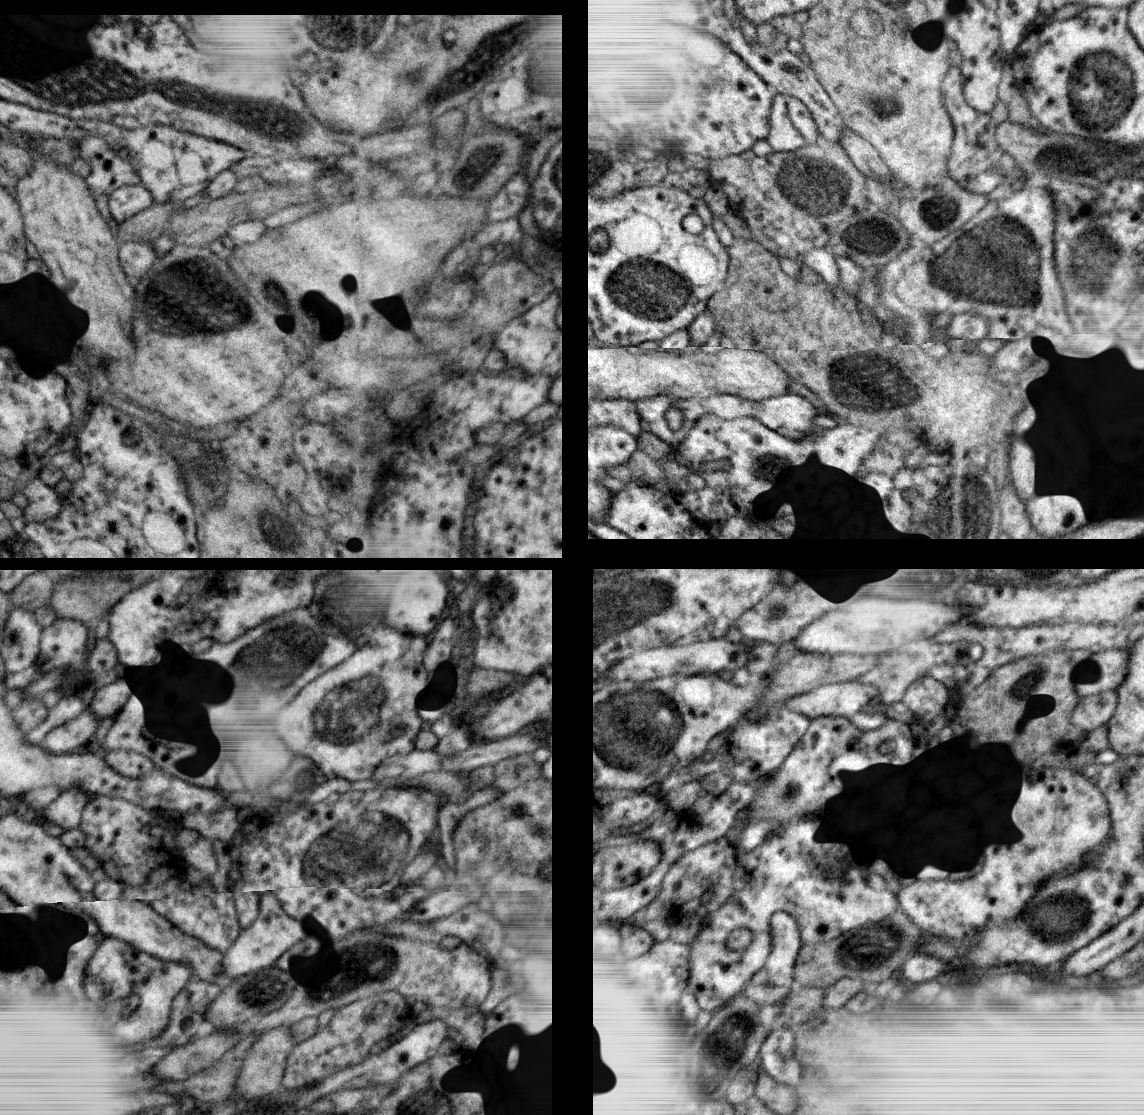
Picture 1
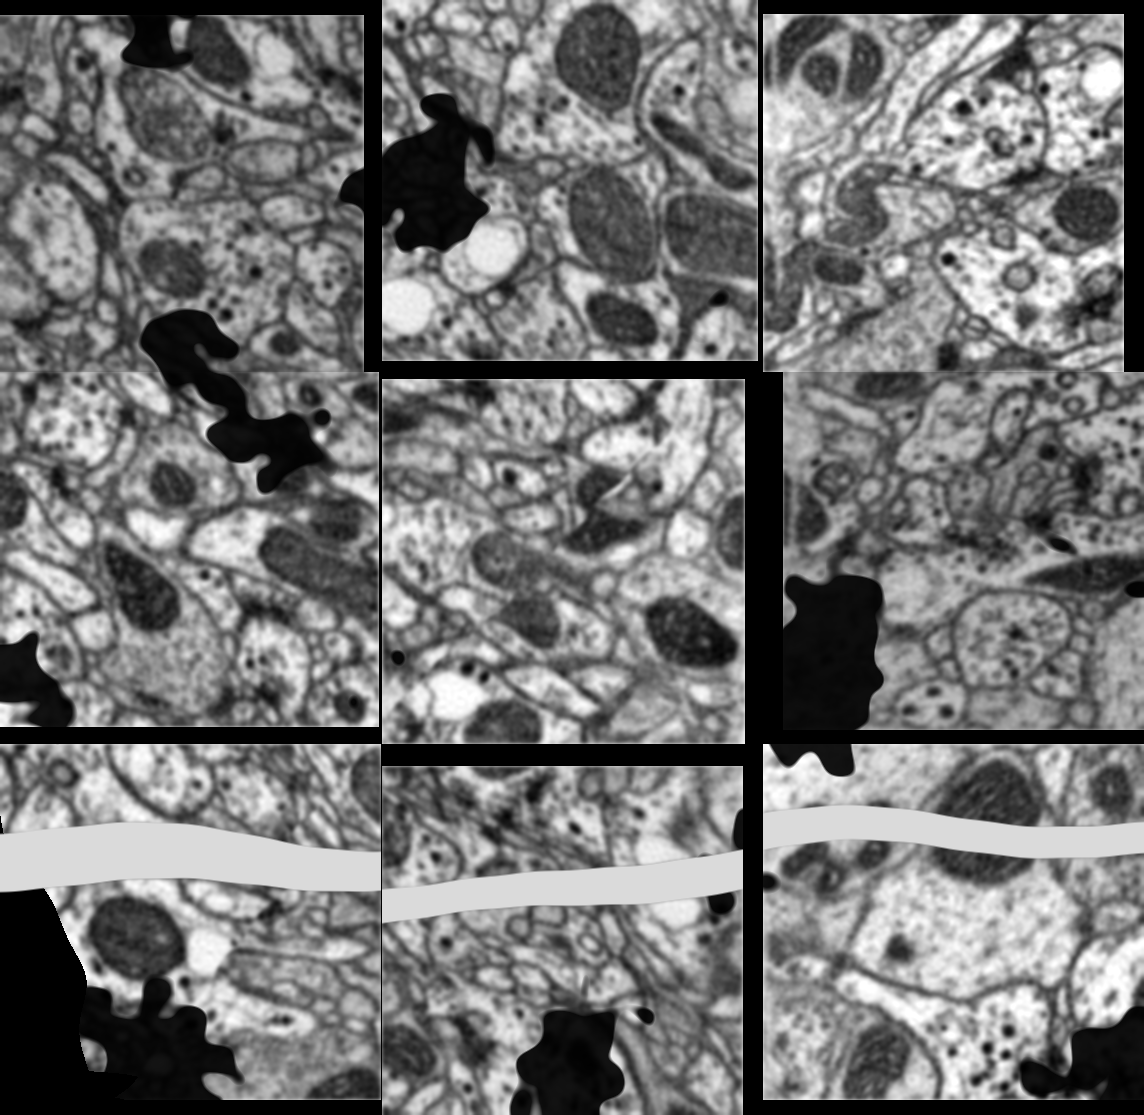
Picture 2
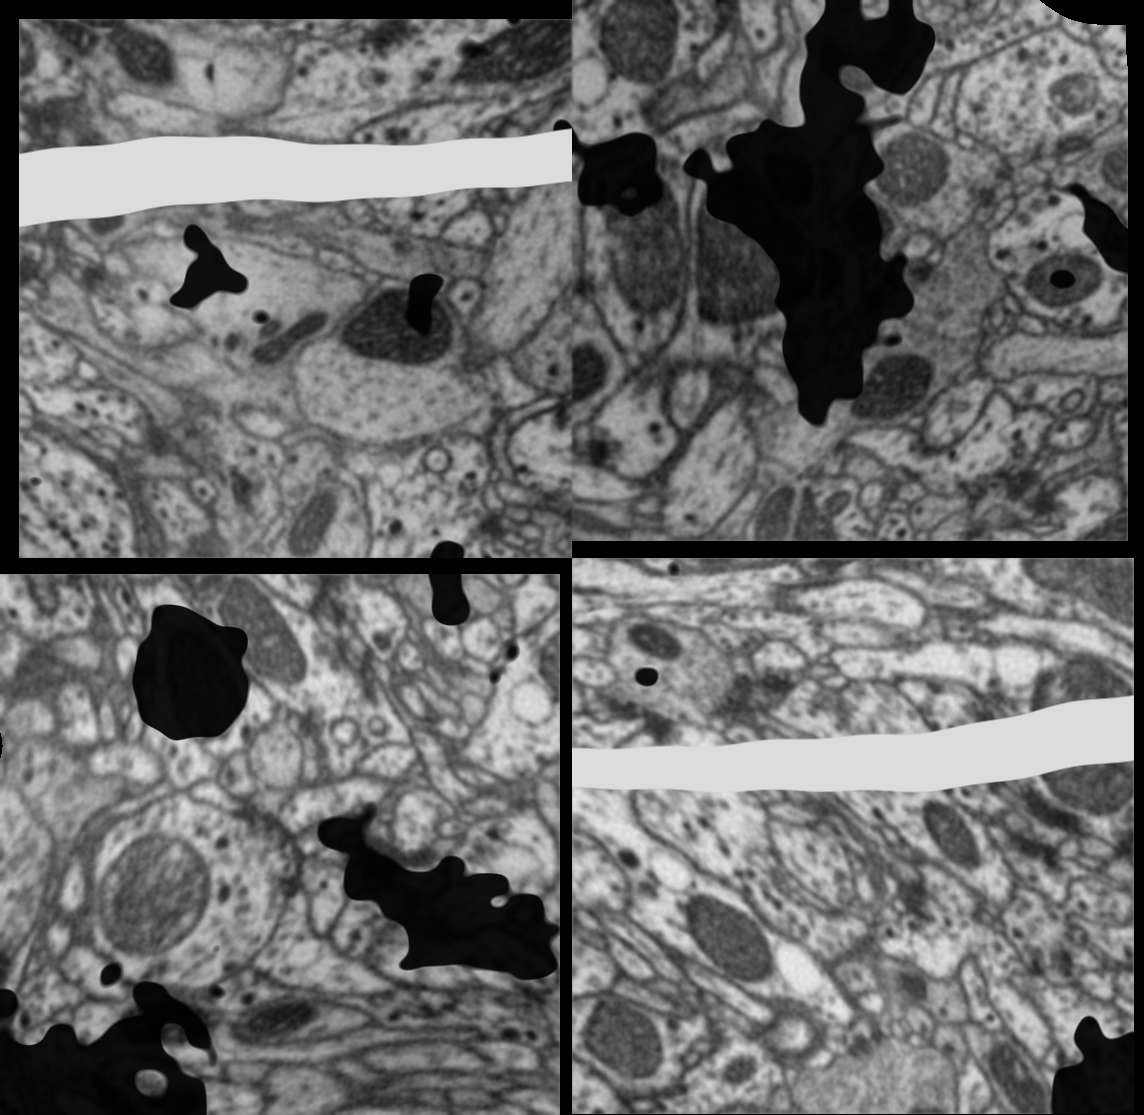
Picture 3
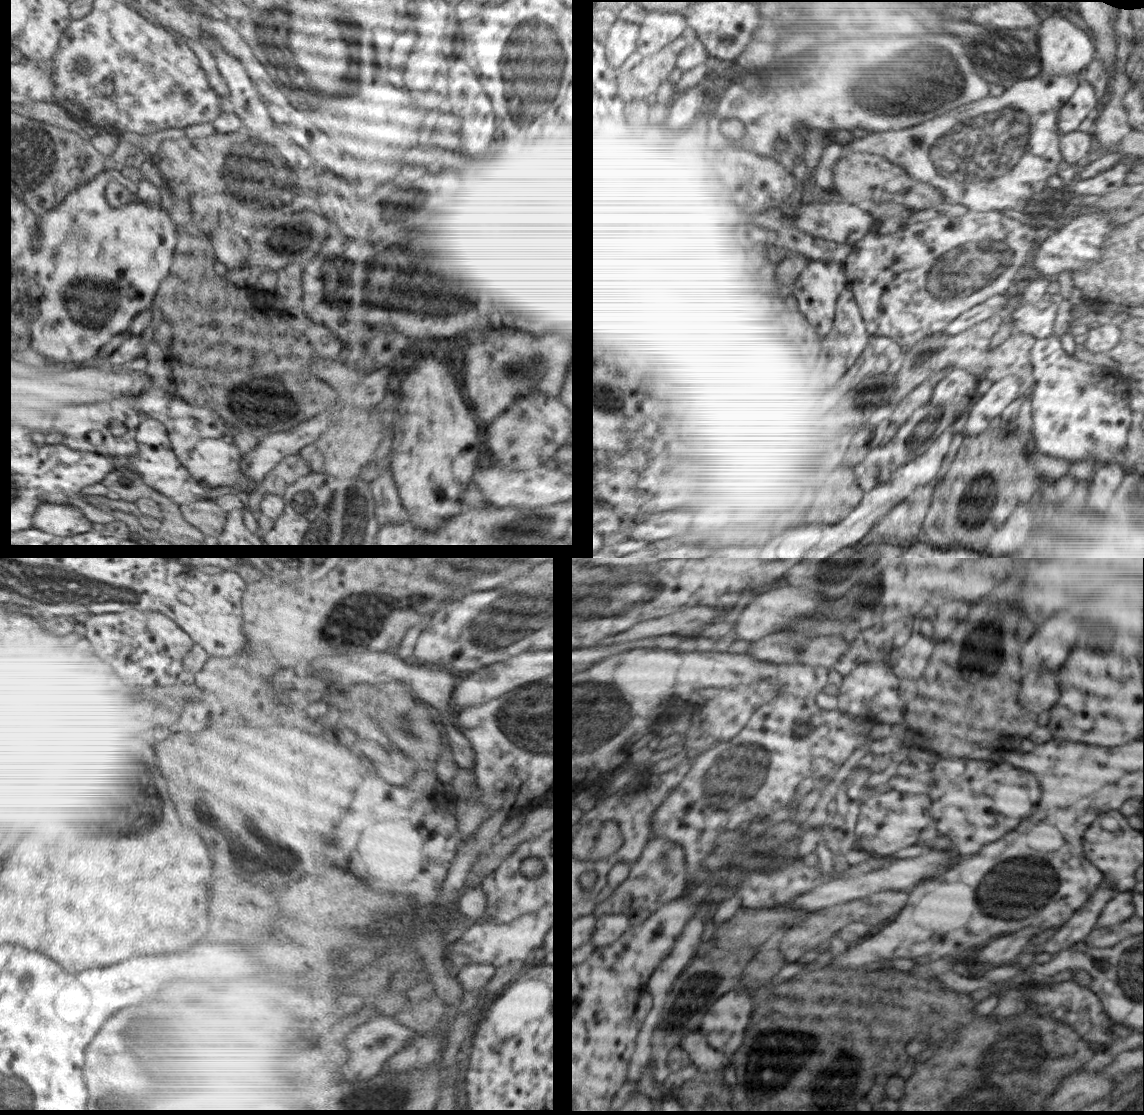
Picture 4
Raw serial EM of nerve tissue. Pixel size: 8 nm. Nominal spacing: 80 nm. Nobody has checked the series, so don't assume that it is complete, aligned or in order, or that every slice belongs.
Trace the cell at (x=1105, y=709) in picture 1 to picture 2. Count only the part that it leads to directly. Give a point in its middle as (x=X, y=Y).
(x=94, y=631)

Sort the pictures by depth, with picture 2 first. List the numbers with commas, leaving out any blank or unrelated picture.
2, 4, 3, 1

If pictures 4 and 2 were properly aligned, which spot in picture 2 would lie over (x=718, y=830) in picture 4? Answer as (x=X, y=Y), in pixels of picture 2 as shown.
(x=389, y=879)

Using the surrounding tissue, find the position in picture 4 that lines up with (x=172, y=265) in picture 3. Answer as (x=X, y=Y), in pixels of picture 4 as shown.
(x=349, y=773)

